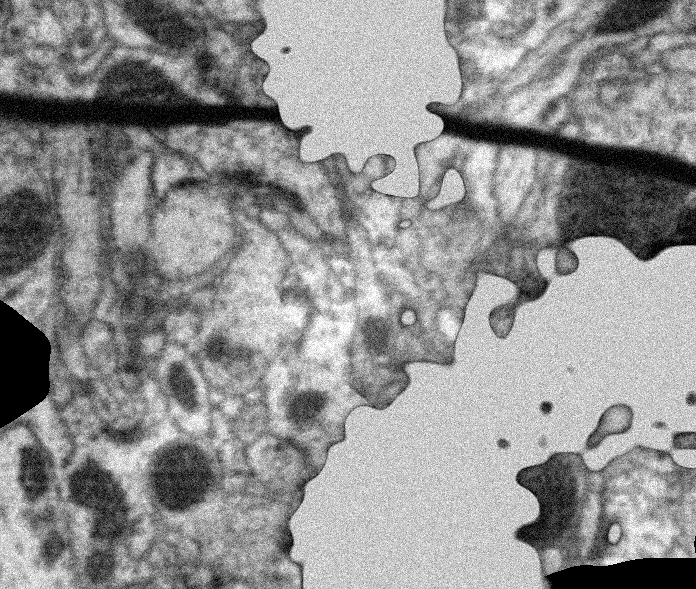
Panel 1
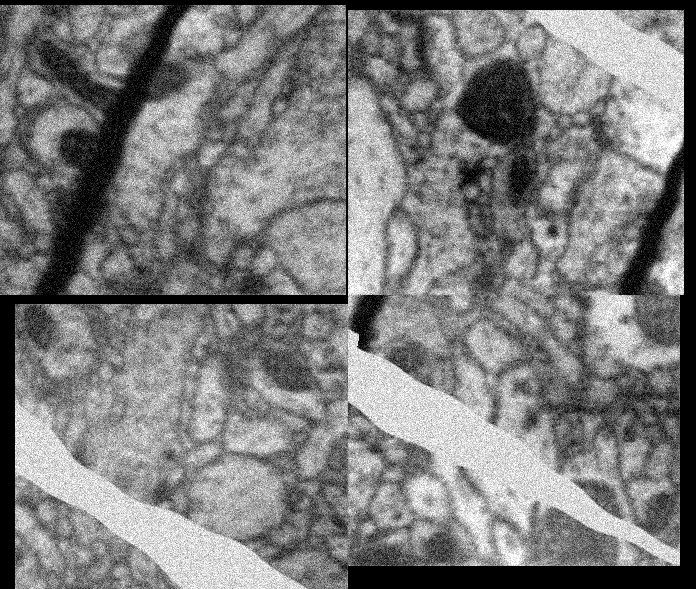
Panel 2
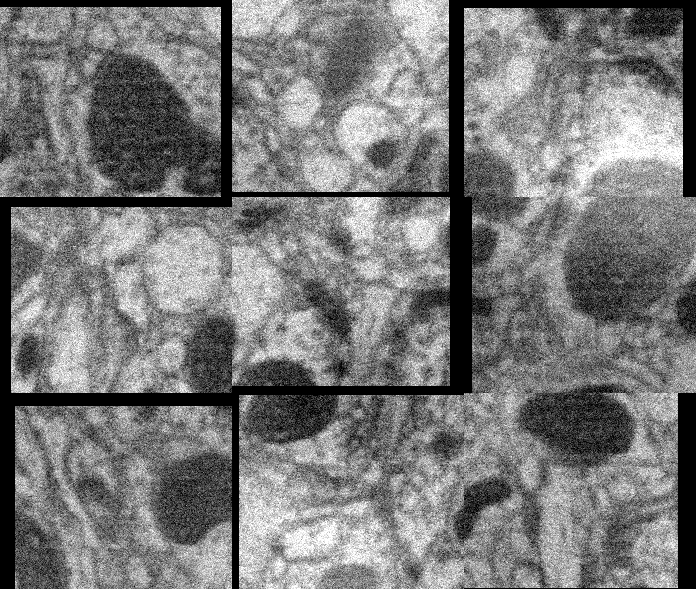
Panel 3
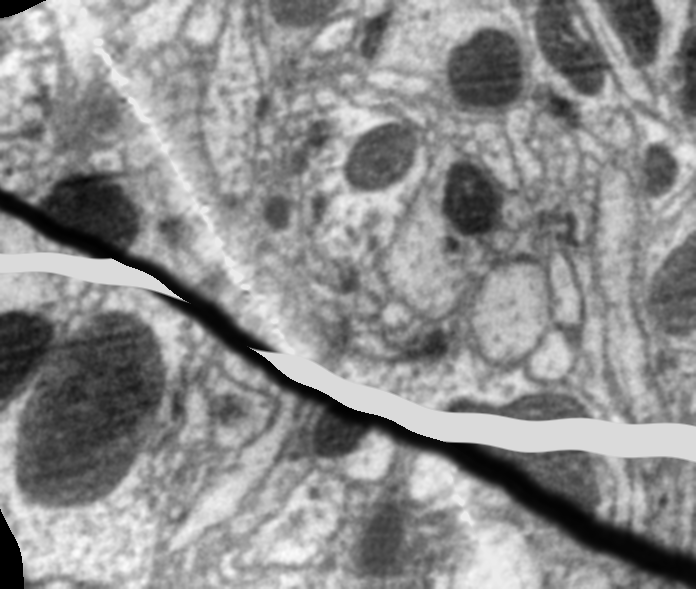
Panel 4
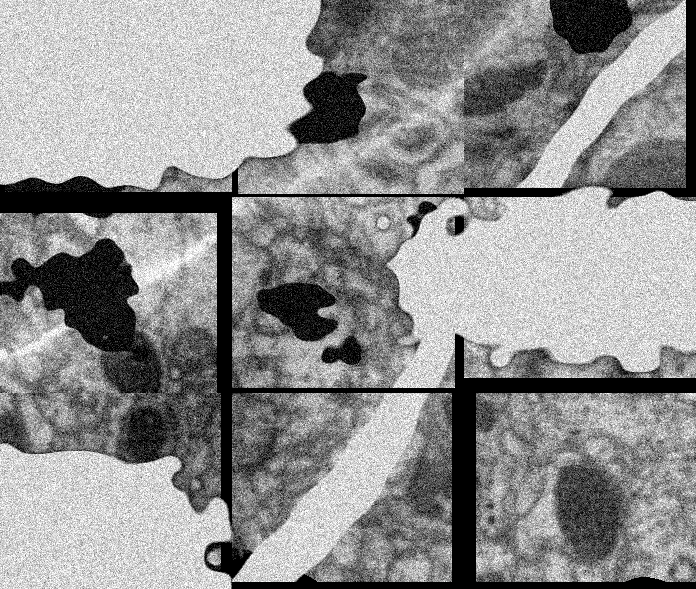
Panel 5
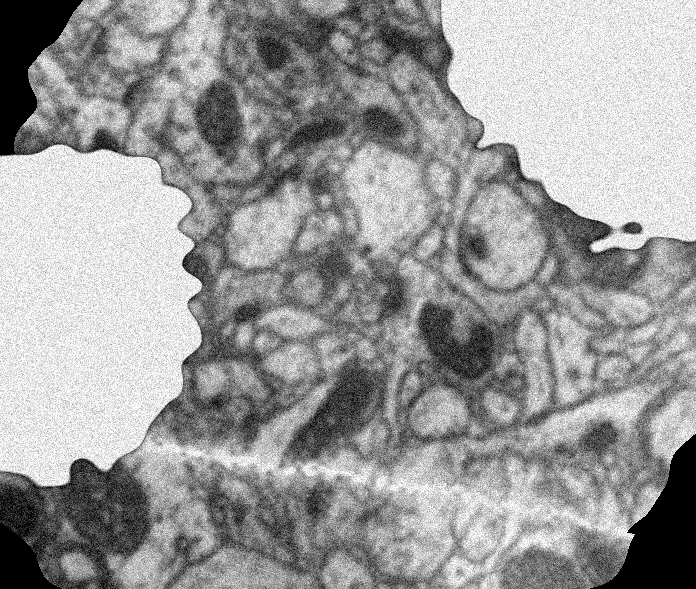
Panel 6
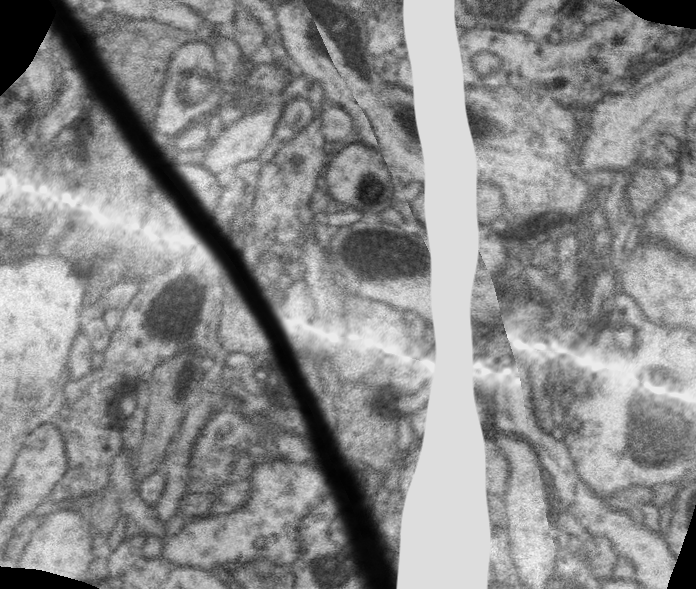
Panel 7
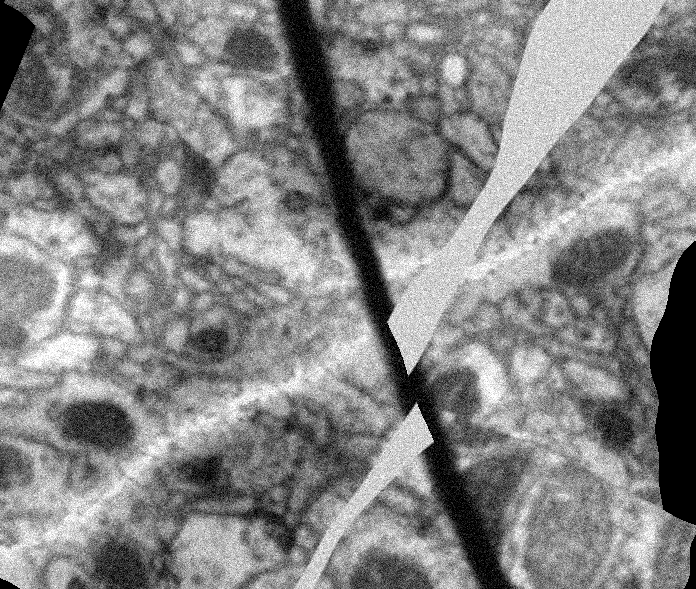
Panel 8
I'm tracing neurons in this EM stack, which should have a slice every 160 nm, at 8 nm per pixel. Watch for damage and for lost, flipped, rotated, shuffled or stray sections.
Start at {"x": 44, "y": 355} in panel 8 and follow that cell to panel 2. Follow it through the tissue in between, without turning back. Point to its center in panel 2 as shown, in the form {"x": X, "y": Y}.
{"x": 426, "y": 494}

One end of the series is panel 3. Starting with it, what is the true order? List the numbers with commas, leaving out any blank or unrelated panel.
3, 4, 1, 5, 8, 2, 7, 6

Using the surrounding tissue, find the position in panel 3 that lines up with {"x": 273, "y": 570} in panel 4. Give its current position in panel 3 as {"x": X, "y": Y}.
{"x": 470, "y": 32}

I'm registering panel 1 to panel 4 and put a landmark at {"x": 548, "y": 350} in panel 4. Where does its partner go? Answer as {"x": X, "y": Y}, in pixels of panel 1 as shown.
{"x": 154, "y": 194}

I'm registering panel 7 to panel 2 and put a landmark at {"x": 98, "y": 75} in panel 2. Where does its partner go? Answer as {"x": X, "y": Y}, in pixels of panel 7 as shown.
{"x": 390, "y": 83}

